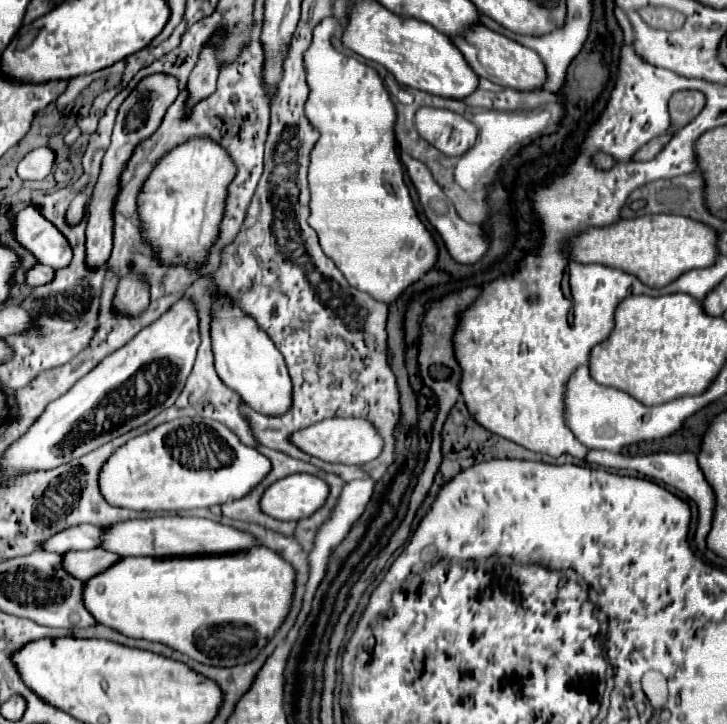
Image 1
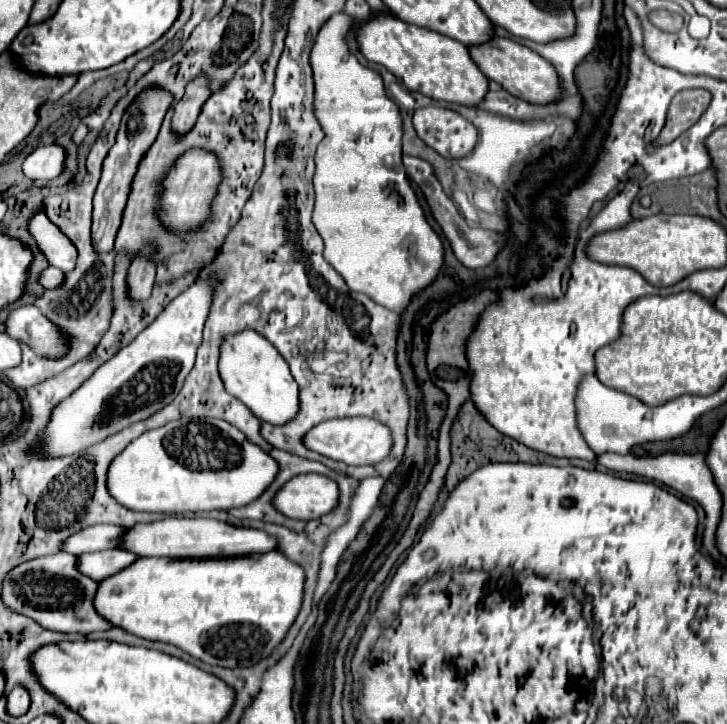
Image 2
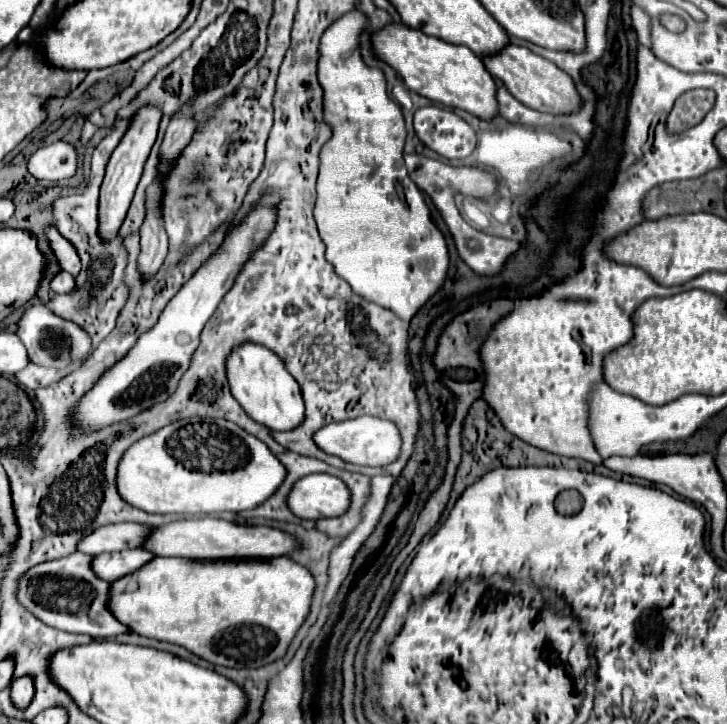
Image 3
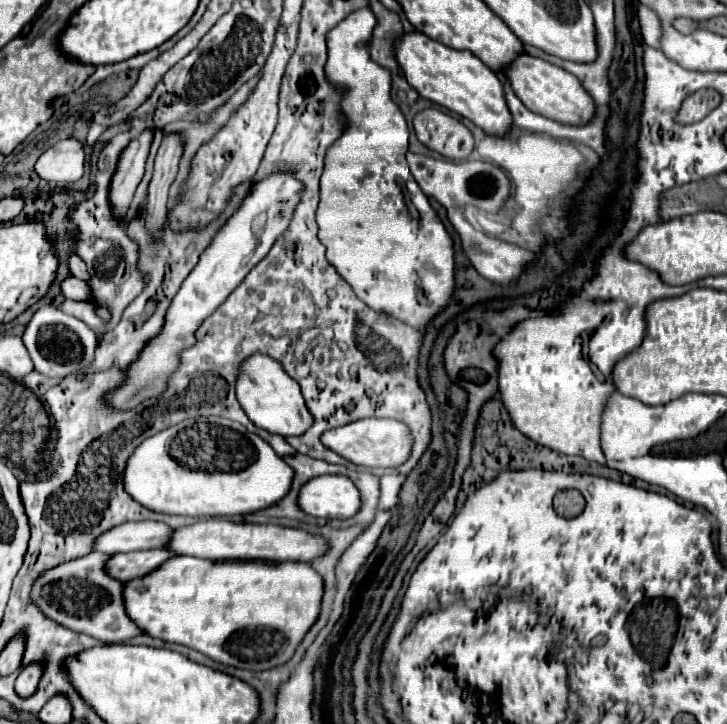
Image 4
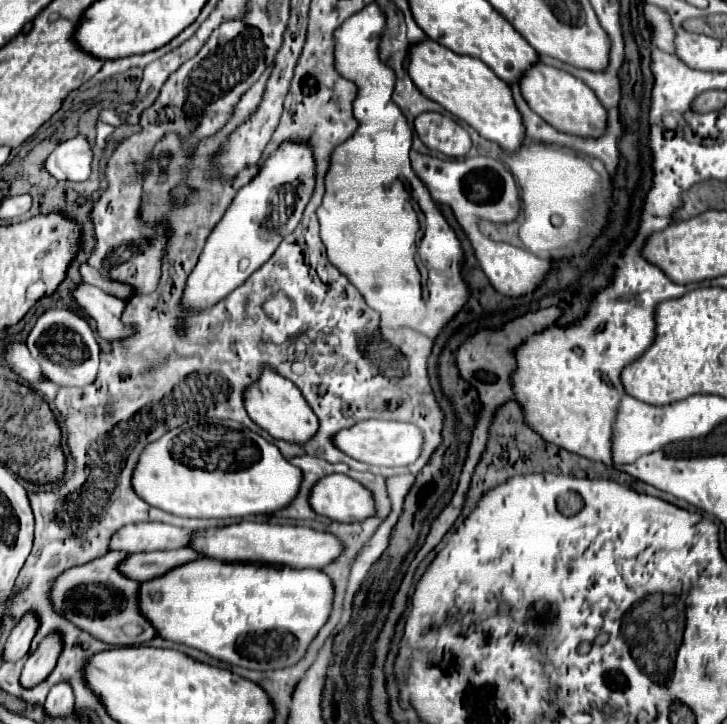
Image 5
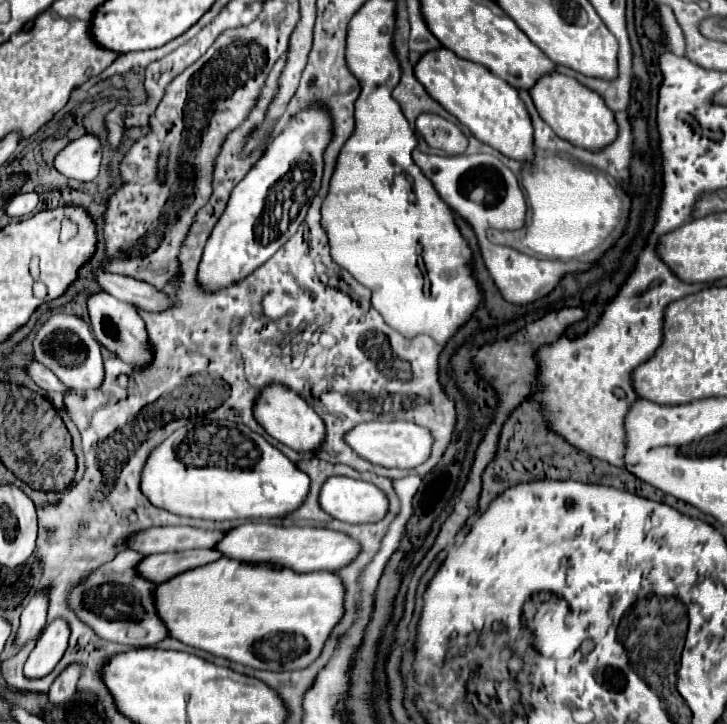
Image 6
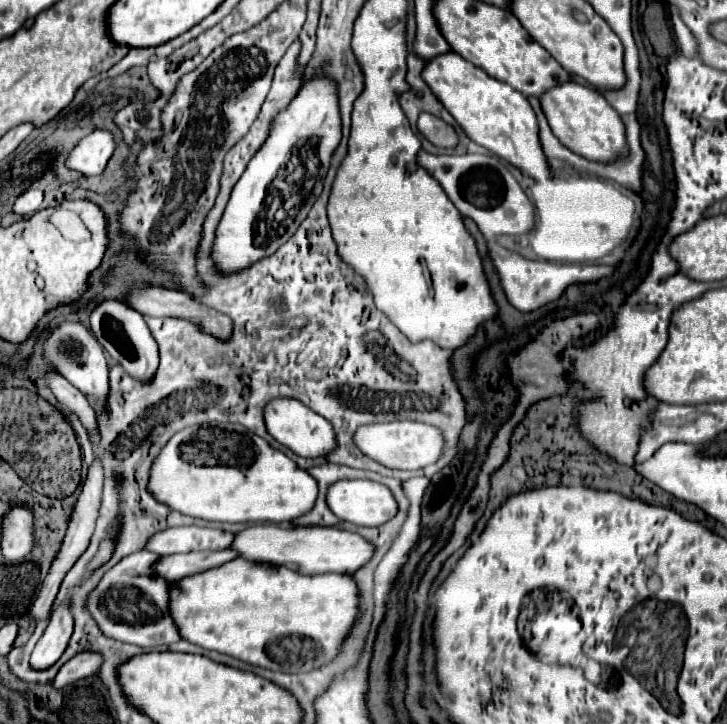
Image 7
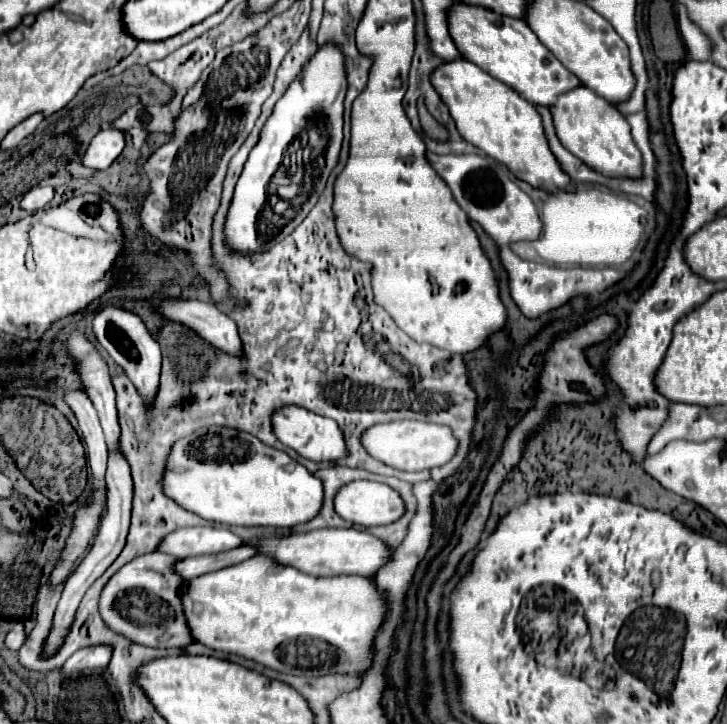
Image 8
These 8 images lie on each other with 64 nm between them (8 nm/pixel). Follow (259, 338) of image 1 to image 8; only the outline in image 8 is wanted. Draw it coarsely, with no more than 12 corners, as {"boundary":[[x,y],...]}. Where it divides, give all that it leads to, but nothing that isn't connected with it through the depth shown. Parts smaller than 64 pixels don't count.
{"boundary":[[300,406],[278,408],[272,430],[314,462],[348,454],[338,424]]}

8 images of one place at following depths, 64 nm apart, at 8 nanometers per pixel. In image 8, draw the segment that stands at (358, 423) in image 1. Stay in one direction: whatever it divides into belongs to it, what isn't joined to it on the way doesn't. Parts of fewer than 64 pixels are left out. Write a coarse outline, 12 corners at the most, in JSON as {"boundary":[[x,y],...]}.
{"boundary":[[376,424],[360,442],[400,470],[428,470],[456,454],[448,426]]}

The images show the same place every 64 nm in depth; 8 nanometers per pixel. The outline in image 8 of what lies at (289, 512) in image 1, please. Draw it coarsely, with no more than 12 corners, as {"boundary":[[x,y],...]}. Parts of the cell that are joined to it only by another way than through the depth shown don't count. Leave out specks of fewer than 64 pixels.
{"boundary":[[354,480],[336,492],[340,518],[396,522],[404,502],[386,484]]}

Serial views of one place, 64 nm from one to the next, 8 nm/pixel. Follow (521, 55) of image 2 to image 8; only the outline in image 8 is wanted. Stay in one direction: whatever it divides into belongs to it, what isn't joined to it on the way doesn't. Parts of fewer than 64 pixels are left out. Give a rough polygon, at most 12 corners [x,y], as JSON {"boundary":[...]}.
{"boundary":[[590,88],[550,106],[564,148],[606,176],[640,176],[628,122]]}

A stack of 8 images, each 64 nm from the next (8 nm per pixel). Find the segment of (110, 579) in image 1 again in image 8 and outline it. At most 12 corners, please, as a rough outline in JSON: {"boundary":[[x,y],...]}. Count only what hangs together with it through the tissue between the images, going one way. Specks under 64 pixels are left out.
{"boundary":[[254,556],[188,580],[194,642],[358,674],[384,596]]}

